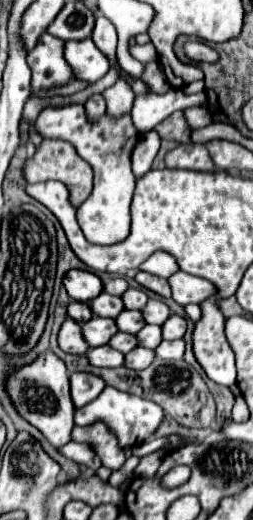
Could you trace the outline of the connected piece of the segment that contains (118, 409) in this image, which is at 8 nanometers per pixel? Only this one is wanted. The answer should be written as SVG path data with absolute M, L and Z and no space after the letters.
M105 387L97 399L93 399L85 407L77 409L77 413L75 413L75 423L77 425L89 425L89 423L93 423L97 419L105 421L113 429L113 433L117 435L121 447L127 447L127 445L145 443L153 435L153 431L159 427L159 423L163 419L163 411L153 401L141 399L141 397L125 393L125 391L119 391L115 387Z

